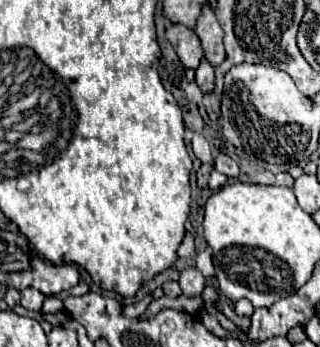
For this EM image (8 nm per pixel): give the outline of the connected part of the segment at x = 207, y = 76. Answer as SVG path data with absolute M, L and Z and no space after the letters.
M202 59L200 67L196 69L196 83L202 89L202 93L212 93L212 89L214 89L214 67L210 61Z

